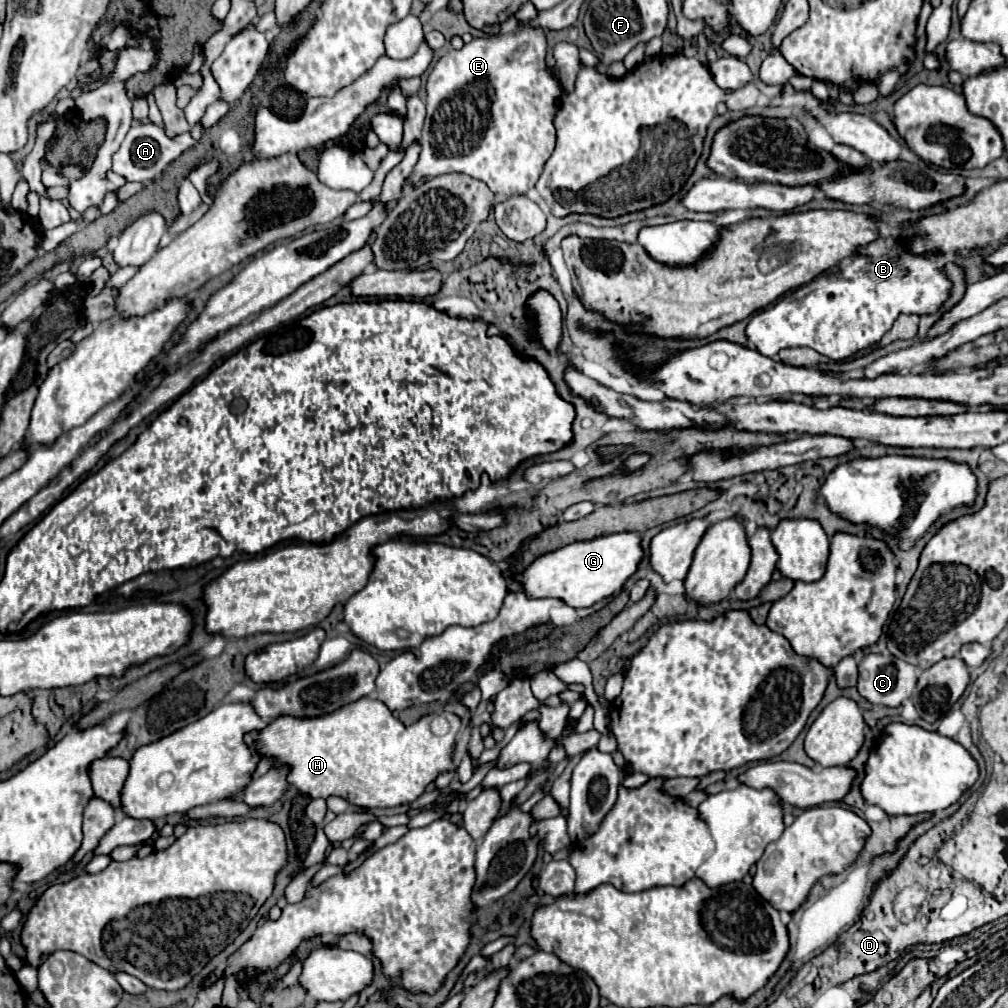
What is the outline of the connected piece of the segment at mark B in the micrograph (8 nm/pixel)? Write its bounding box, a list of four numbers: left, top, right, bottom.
[745,236,951,360]

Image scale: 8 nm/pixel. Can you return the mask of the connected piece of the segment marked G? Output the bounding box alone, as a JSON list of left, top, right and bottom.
[521,532,641,608]

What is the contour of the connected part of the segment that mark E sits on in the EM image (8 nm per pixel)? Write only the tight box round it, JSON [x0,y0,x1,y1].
[409,16,563,198]

